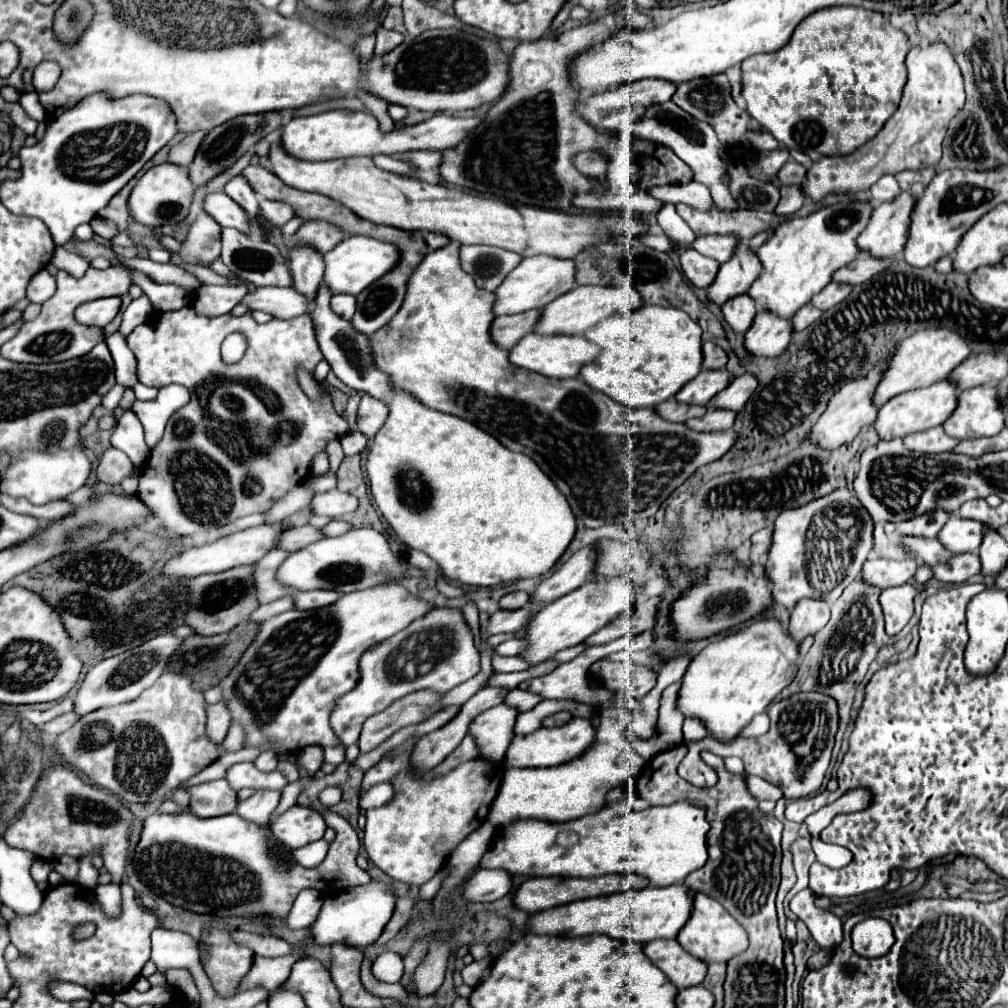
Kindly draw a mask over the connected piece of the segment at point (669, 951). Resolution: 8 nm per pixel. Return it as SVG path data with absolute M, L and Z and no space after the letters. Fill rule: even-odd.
M651 940L643 946L643 954L665 972L673 986L679 990L701 984L707 972L707 964L687 954L677 940Z

